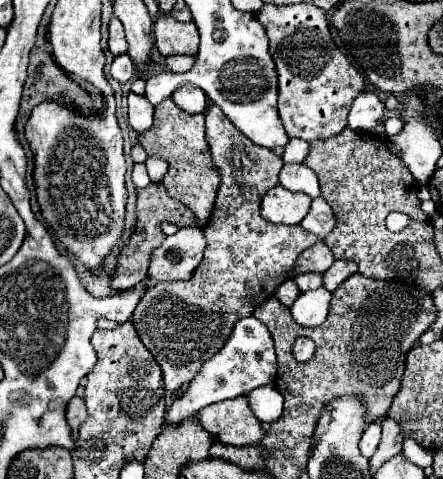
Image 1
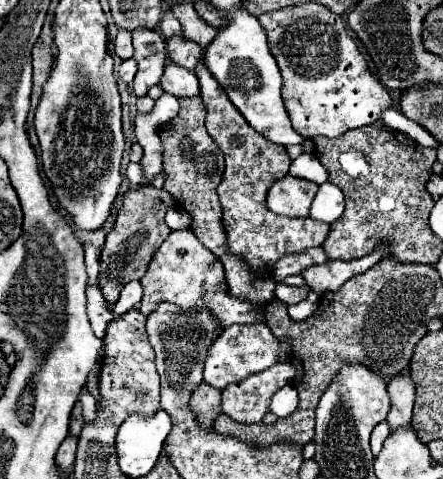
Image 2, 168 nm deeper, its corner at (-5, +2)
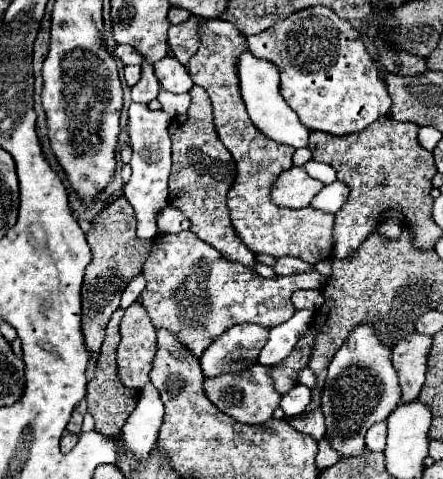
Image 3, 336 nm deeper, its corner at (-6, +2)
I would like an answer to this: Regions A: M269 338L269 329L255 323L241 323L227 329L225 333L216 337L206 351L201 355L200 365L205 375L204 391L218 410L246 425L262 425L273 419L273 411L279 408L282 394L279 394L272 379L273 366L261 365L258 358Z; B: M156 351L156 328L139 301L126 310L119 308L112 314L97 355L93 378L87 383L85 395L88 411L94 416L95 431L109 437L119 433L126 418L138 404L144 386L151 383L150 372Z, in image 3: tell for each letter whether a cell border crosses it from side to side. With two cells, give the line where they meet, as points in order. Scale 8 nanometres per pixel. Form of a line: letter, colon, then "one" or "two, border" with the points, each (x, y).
A: two, border (257, 362), (242, 372), (205, 377)
B: two, border (124, 310), (118, 324), (120, 340), (115, 351), (117, 376), (128, 388), (140, 392)

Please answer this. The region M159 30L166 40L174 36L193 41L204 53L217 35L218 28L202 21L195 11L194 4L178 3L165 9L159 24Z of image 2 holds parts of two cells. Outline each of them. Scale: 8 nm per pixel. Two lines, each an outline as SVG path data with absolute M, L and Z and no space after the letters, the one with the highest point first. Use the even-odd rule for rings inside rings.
M178 3L178 5L169 7L169 10L180 21L183 30L182 38L199 45L204 53L208 45L215 39L218 28L209 25L206 21L202 21L197 11L195 11L194 4Z
M165 9L164 14L162 14L162 19L159 24L159 30L166 40L174 36L182 36L183 30L180 25L180 21L177 16L169 10Z

